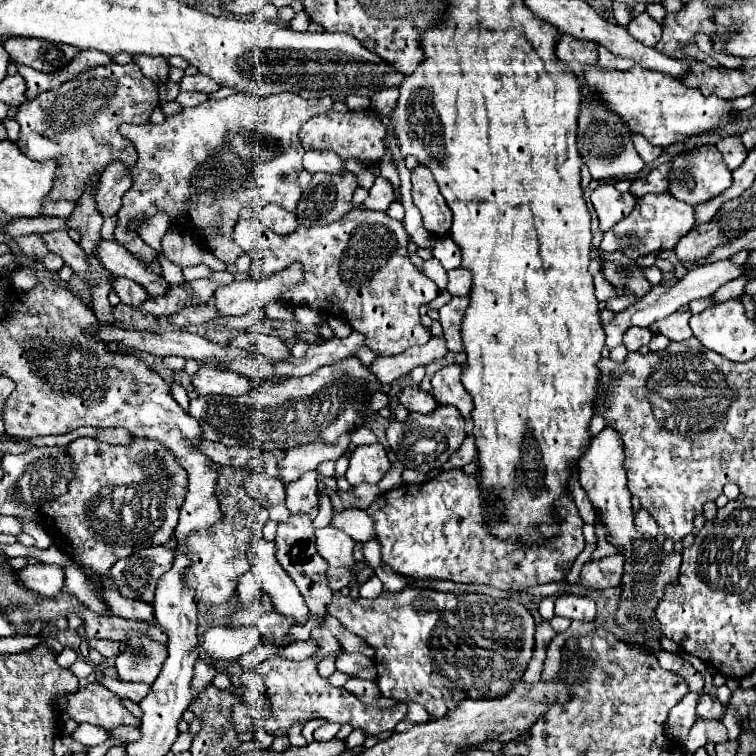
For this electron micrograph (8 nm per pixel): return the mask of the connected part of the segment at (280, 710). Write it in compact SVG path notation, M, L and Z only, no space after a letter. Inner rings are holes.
M265 659L259 667L263 673L263 683L267 689L267 701L263 707L249 707L247 703L237 703L233 707L233 725L237 733L243 733L247 729L253 731L253 727L263 727L271 735L285 735L289 727L295 721L305 723L307 719L325 717L327 721L335 723L351 723L355 729L367 731L367 735L377 735L381 731L393 731L395 725L405 717L407 705L397 703L391 709L381 707L367 707L357 697L353 697L343 687L333 687L327 679L323 679L317 673L317 661L305 659L305 661L285 661L285 659Z

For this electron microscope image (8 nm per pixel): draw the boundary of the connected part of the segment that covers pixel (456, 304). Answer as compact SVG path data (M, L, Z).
M453 297L447 305L443 305L439 309L439 321L443 325L443 335L445 335L445 341L447 341L447 349L453 351L453 353L463 349L459 329L461 329L461 321L463 321L467 305L469 305L469 297Z

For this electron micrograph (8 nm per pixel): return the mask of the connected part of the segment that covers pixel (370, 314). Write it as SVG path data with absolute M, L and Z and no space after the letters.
M353 209L343 219L325 225L325 227L297 227L291 235L275 235L267 231L263 223L257 219L239 219L233 229L233 241L251 257L249 275L255 279L265 279L281 269L285 269L293 261L301 261L305 267L305 279L301 285L291 289L283 301L291 305L307 305L313 309L321 309L325 313L343 317L355 331L367 337L369 349L377 355L397 355L413 345L423 345L429 341L429 329L423 327L419 319L419 307L427 305L439 295L439 287L425 273L417 271L409 259L409 235L405 231L403 221L391 219L381 211L363 211Z

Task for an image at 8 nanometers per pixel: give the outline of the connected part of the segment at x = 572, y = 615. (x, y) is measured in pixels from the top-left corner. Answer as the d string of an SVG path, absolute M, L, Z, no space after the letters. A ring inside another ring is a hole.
M561 595L555 601L555 615L567 617L571 621L593 621L595 619L595 601L591 597L579 595Z

